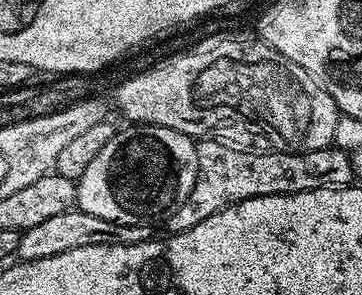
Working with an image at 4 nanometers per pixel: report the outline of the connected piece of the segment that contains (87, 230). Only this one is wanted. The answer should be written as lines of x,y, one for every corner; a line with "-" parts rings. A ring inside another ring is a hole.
67,209
62,215
53,215
35,227
30,227
20,234
20,243
16,257
20,261
34,259
50,259
54,255
62,255
62,251
74,251
74,247
98,247
99,245
137,245
143,241
151,241
154,237
153,226
119,225
110,223
110,219
98,219
98,215
86,215
81,209

